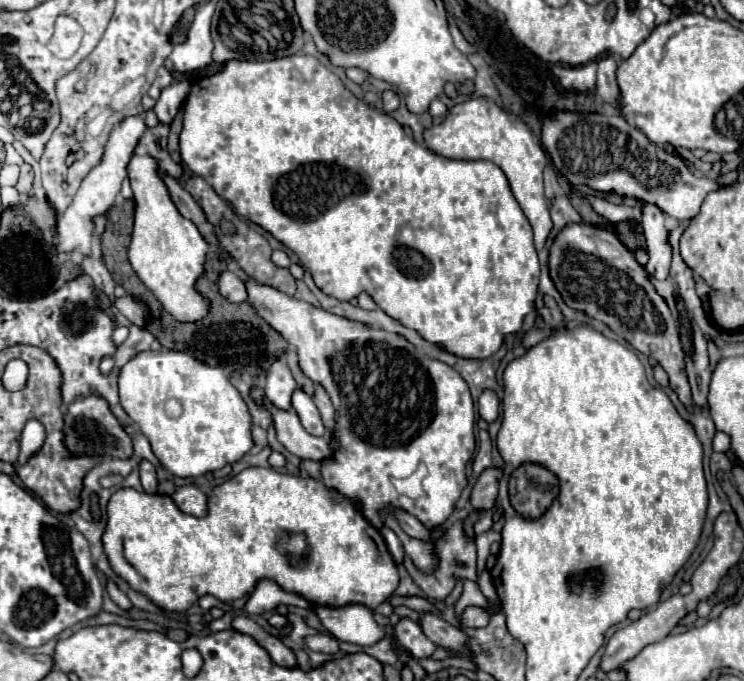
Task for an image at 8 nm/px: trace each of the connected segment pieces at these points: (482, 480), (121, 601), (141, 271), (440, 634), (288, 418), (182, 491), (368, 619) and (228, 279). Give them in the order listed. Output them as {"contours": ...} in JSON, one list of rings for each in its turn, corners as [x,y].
{"contours":[[[[488,468],[480,474],[480,478],[476,480],[476,486],[472,490],[472,506],[478,510],[490,510],[496,502],[498,496],[498,482],[502,478],[502,470],[500,468]]],[[[108,578],[108,582],[106,582],[106,592],[108,592],[108,596],[120,606],[120,608],[124,608],[124,610],[130,610],[132,608],[132,602],[128,600],[128,596]]],[[[132,156],[128,164],[136,214],[134,234],[130,244],[130,264],[142,284],[152,290],[164,310],[178,322],[198,322],[210,312],[210,300],[196,290],[196,280],[204,274],[206,254],[210,244],[204,240],[194,222],[186,220],[166,190],[160,178],[158,162],[152,156]]],[[[424,612],[418,620],[422,632],[438,646],[446,648],[446,650],[460,650],[466,642],[468,636],[464,636],[464,632],[458,626],[448,624],[446,620],[442,620],[440,616],[436,616],[434,612]]],[[[268,404],[272,416],[274,416],[274,426],[276,426],[276,436],[284,444],[288,452],[302,460],[314,460],[314,462],[324,462],[332,458],[332,448],[326,438],[310,436],[302,424],[300,418],[296,416],[294,410],[284,412]]],[[[194,484],[176,488],[176,492],[172,494],[172,500],[186,514],[192,514],[192,516],[204,516],[206,514],[206,502],[208,502],[208,498]]],[[[348,604],[342,608],[314,606],[312,612],[316,612],[322,626],[342,642],[375,644],[386,637],[384,628],[374,619],[373,611],[362,604]]],[[[230,270],[222,272],[222,276],[220,276],[220,294],[224,298],[228,298],[230,302],[246,302],[248,300],[246,282]]]]}

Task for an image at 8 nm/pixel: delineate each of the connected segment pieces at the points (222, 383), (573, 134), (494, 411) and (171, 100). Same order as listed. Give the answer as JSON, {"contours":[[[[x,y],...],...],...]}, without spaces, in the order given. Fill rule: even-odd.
{"contours":[[[[148,350],[148,352],[140,352],[138,356],[134,356],[122,368],[118,386],[120,386],[122,408],[138,424],[142,434],[148,438],[152,452],[172,476],[196,478],[206,472],[220,470],[226,464],[238,462],[254,446],[252,418],[250,418],[248,406],[242,400],[240,392],[232,386],[230,378],[224,374],[222,368],[212,368],[208,364],[198,362],[190,354],[176,352],[176,350],[160,350],[160,352]],[[170,398],[176,398],[182,406],[182,414],[176,418],[170,418],[166,414],[166,402]]],[[[556,112],[552,118],[544,118],[542,146],[550,154],[552,164],[572,186],[586,184],[596,192],[616,192],[622,198],[644,200],[656,204],[674,220],[694,218],[706,194],[720,188],[720,184],[710,178],[694,176],[680,156],[658,150],[620,114]]],[[[484,390],[480,400],[478,400],[478,412],[486,422],[494,422],[500,412],[500,402],[498,396],[492,390]]],[[[173,81],[168,88],[162,90],[162,94],[154,106],[154,112],[162,124],[172,124],[172,120],[178,114],[184,98],[190,92],[191,83],[188,81]]]]}

